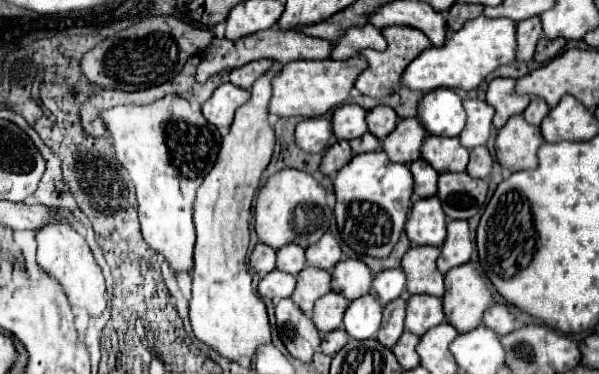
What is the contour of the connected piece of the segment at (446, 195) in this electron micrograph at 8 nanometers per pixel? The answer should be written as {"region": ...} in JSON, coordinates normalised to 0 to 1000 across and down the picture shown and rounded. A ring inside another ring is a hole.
{"region":[[[745,460],[731,476],[731,529],[748,583],[781,588],[811,551],[811,481],[781,471],[778,460]]]}

